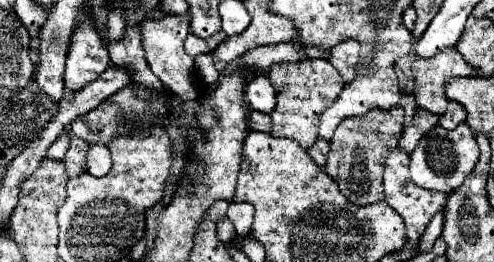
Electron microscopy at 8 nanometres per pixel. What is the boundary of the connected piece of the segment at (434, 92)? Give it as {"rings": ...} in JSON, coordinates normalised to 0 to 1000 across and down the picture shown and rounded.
{"rings":[[[903,183],[879,221],[854,229],[842,221],[834,237],[838,336],[834,366],[842,412],[866,420],[874,435],[895,443],[907,405],[903,328],[923,290],[964,290],[964,267],[923,198],[923,183]]]}

